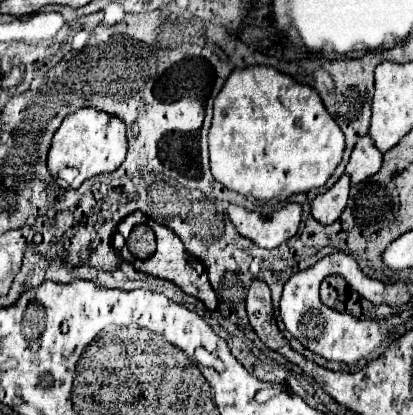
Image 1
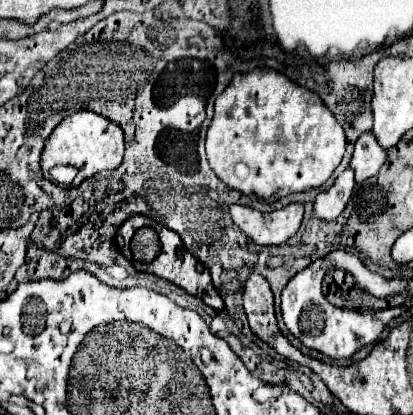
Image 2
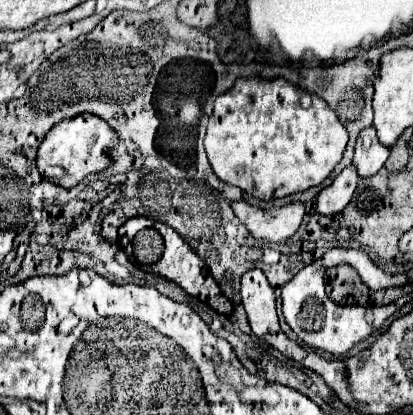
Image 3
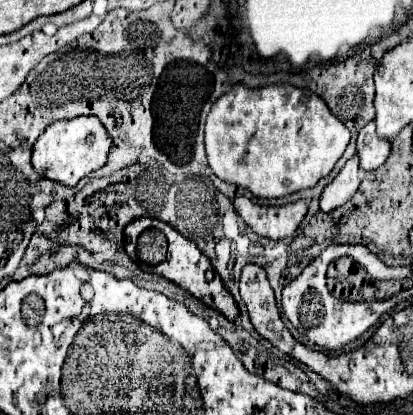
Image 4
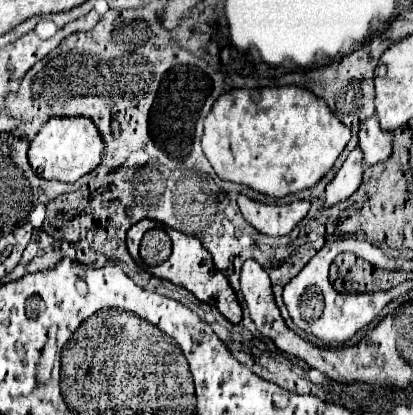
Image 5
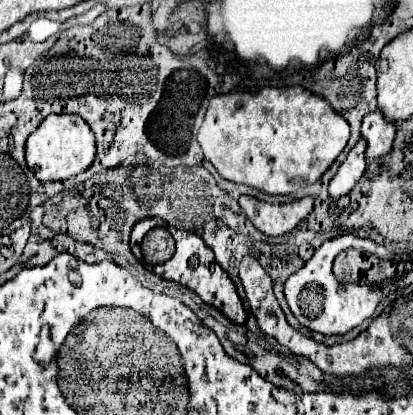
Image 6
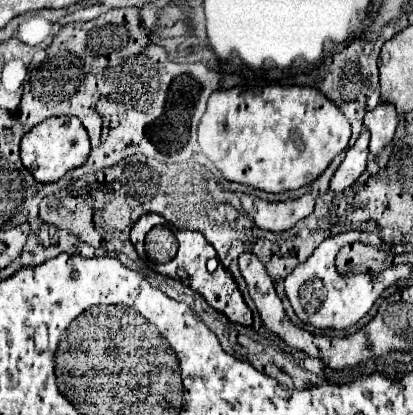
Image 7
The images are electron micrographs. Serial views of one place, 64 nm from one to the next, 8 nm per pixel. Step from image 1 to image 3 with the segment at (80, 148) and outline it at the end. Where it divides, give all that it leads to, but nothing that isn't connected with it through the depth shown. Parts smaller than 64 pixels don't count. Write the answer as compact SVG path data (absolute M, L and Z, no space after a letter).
M80 114L76 118L58 122L56 126L52 126L48 130L48 134L44 136L44 140L38 146L36 166L38 166L40 174L44 174L46 166L60 166L66 176L60 178L58 184L62 184L64 188L72 188L84 176L106 170L112 164L110 148L116 144L118 144L118 134L102 118L96 118L94 114Z

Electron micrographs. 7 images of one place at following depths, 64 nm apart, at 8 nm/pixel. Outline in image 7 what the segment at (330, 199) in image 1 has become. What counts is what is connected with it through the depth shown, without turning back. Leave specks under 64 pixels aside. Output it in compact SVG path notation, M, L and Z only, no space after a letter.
M362 130L356 144L352 148L348 148L344 162L338 166L336 174L332 176L330 182L330 190L334 192L342 192L346 188L350 188L360 174L366 170L366 160L368 160L368 130Z

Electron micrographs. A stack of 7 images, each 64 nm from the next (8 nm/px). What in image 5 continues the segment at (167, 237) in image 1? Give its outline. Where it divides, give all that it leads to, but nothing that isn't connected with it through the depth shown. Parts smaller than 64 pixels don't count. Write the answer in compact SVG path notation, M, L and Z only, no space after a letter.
M164 226L164 228L168 232L168 236L172 238L172 254L166 262L162 262L160 266L154 266L152 274L162 278L162 280L168 280L172 284L178 284L178 286L190 290L198 300L216 306L232 324L238 324L242 320L242 306L240 306L228 278L214 268L210 252L200 244L200 240L196 240L192 236L186 236L178 230L174 230L174 228L168 228L168 226Z

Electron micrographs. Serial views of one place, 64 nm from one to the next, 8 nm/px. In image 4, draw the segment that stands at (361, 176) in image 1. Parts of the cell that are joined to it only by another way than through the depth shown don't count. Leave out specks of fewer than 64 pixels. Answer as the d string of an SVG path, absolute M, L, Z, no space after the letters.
M368 122L360 132L358 132L358 144L356 152L360 156L360 168L362 170L376 170L382 166L388 156L390 156L390 142L382 140L376 134L376 124Z

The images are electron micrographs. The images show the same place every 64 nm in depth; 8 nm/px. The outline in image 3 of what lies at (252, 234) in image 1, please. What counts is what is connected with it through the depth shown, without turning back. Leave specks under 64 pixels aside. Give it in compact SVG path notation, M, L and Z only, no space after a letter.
M246 200L232 202L236 218L252 232L254 238L268 242L286 242L300 226L304 218L304 204L292 202L282 208L256 208Z

